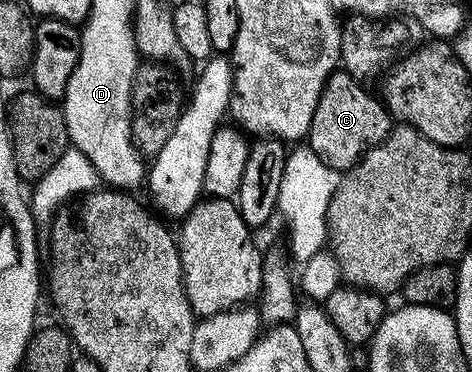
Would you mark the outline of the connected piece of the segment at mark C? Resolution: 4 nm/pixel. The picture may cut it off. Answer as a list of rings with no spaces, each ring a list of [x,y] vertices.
[[[334,74],[323,86],[315,116],[311,118],[307,145],[329,168],[348,170],[373,149],[376,144],[389,137],[395,121],[376,95],[367,92],[351,76]]]

